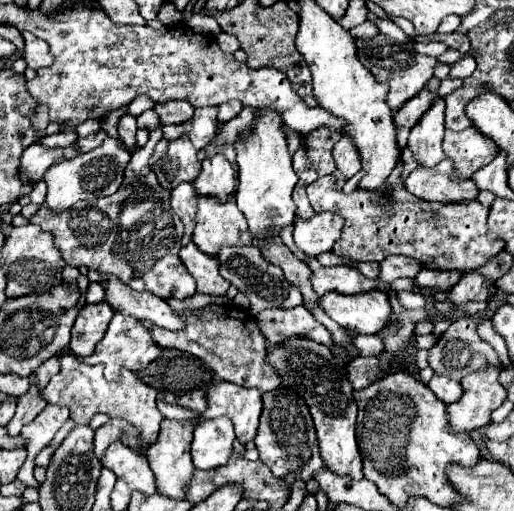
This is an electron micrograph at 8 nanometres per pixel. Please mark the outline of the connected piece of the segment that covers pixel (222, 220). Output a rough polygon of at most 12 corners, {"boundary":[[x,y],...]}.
{"boundary":[[199,197],[193,243],[217,257],[225,245],[253,245],[235,203]]}

